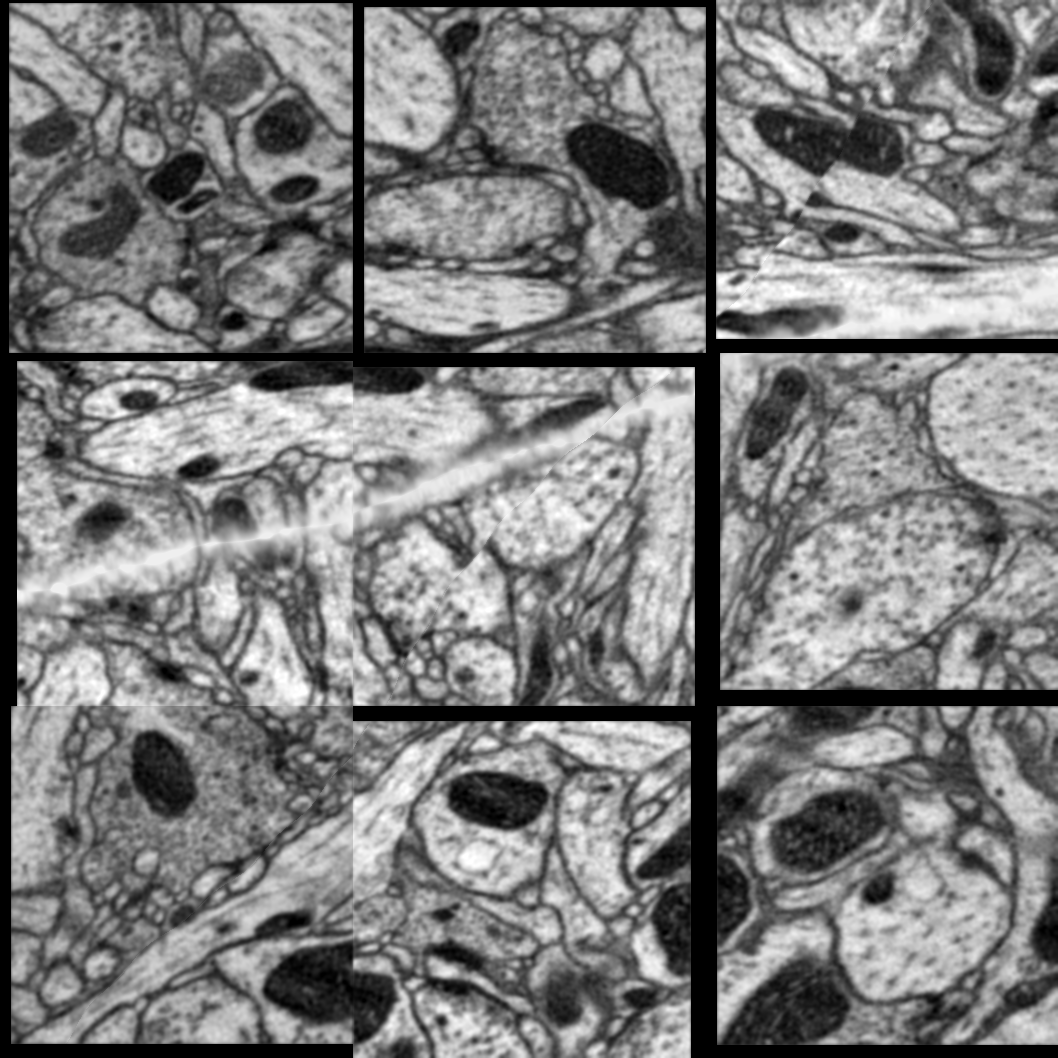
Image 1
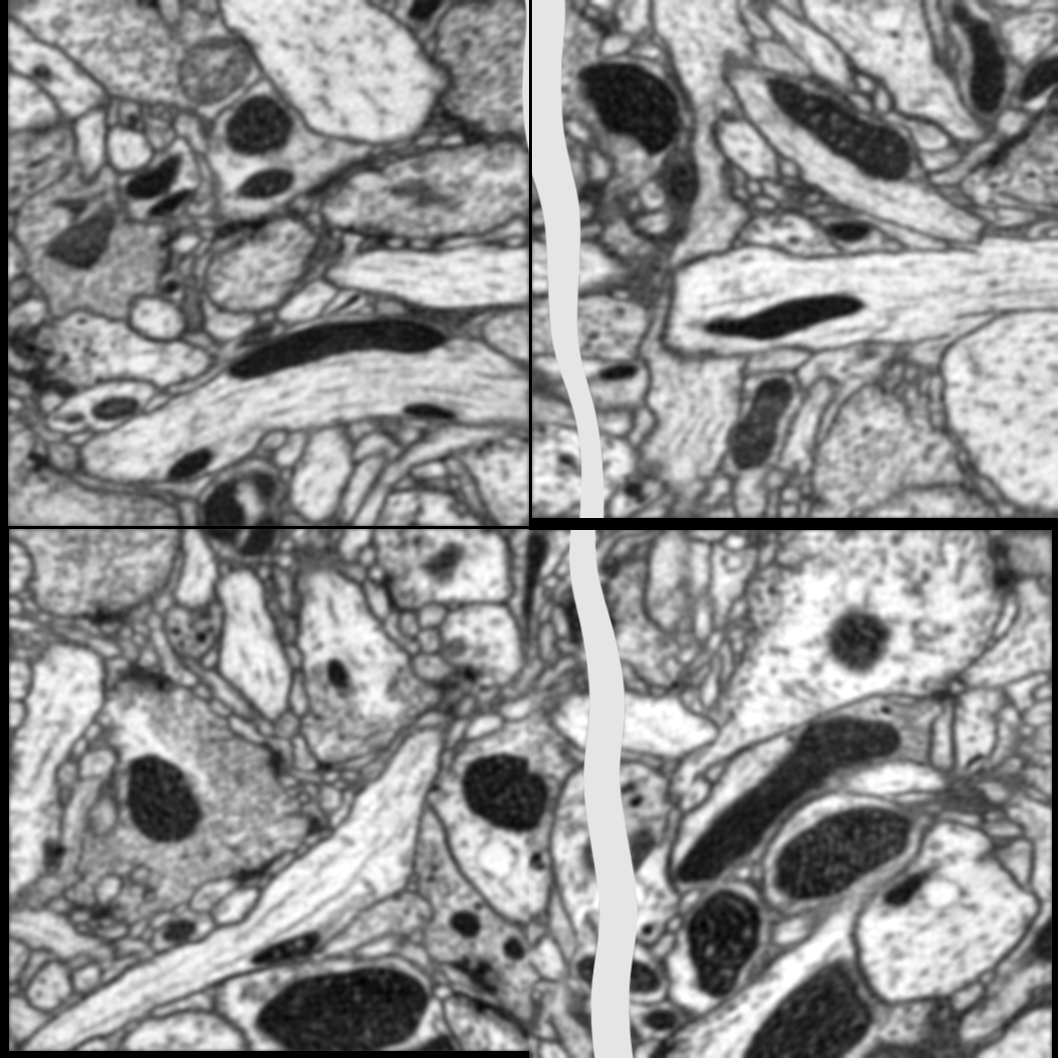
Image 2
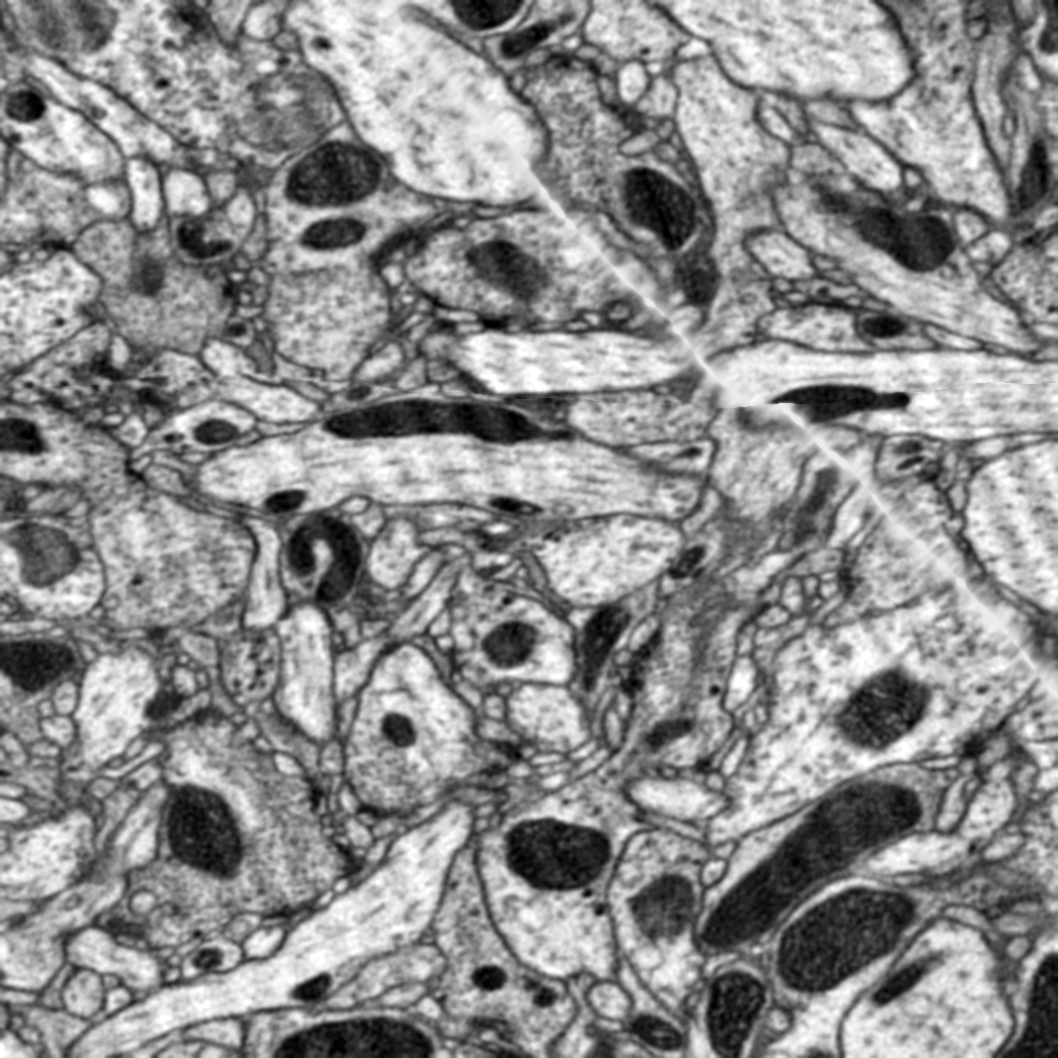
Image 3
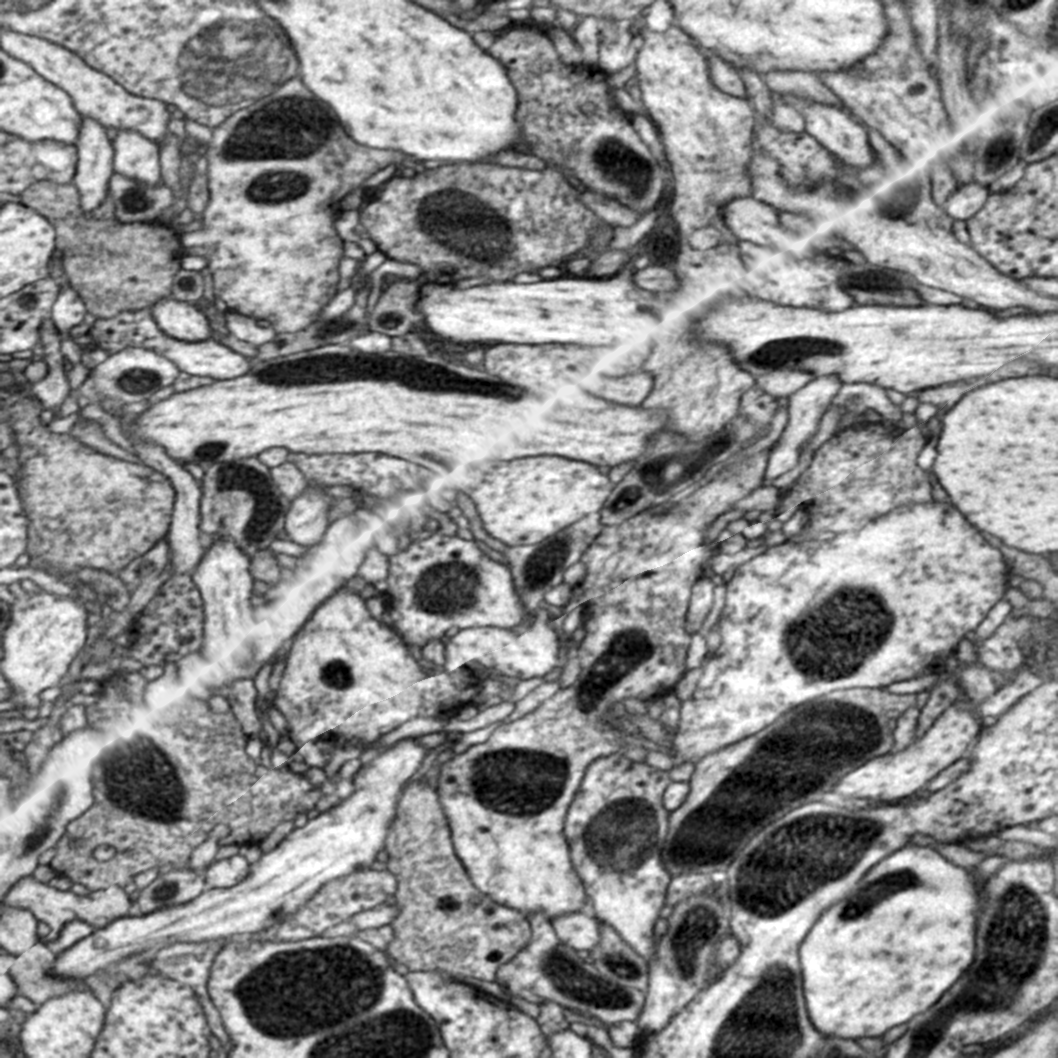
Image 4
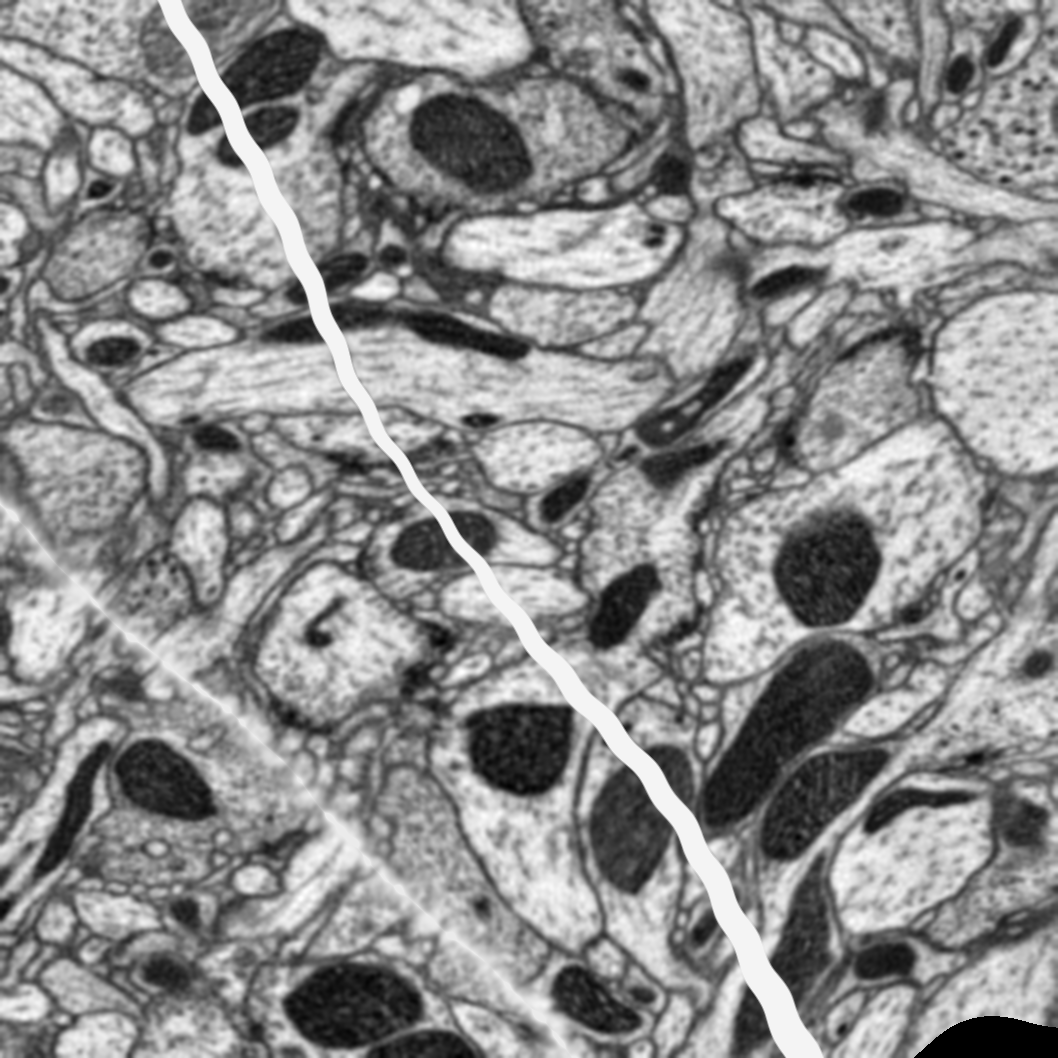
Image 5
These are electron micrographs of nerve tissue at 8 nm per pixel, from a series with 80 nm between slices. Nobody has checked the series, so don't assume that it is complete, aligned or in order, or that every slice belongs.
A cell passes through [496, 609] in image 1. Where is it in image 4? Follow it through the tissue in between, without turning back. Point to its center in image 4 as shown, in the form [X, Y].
[439, 583]

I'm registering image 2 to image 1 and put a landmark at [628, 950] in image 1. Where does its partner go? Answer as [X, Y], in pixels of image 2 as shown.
[665, 970]

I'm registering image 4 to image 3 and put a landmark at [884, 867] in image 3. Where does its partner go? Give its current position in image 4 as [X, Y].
[844, 792]

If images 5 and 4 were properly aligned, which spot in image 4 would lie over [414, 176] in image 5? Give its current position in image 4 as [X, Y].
[417, 257]

